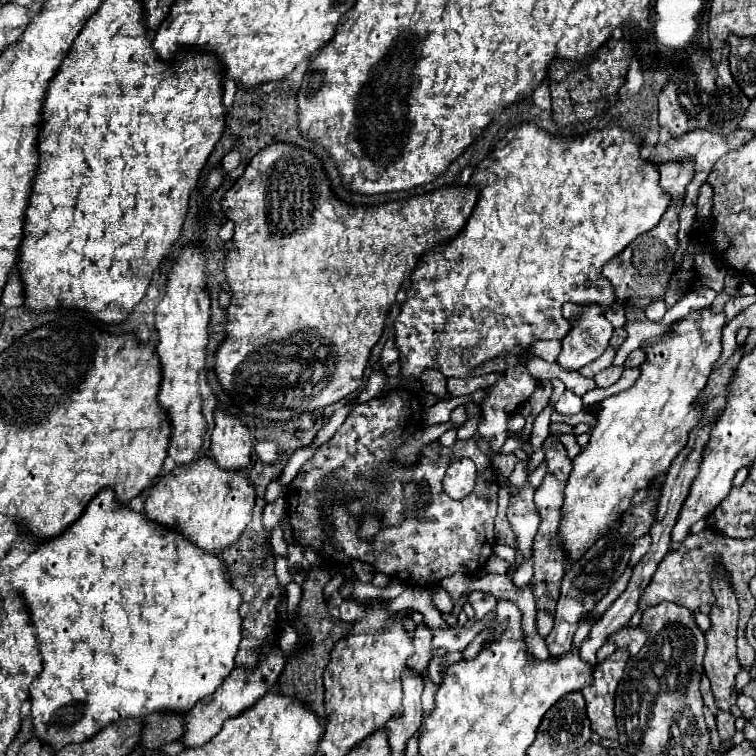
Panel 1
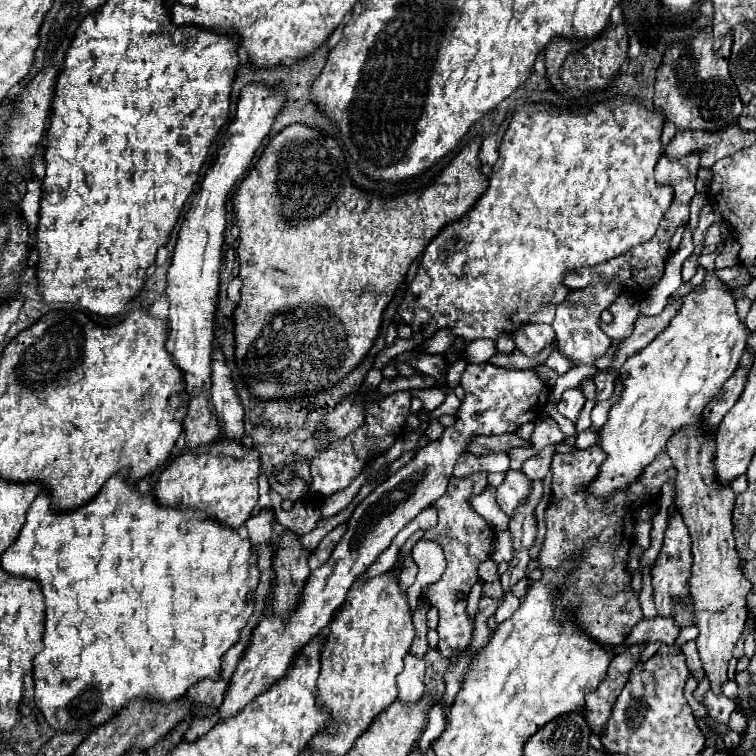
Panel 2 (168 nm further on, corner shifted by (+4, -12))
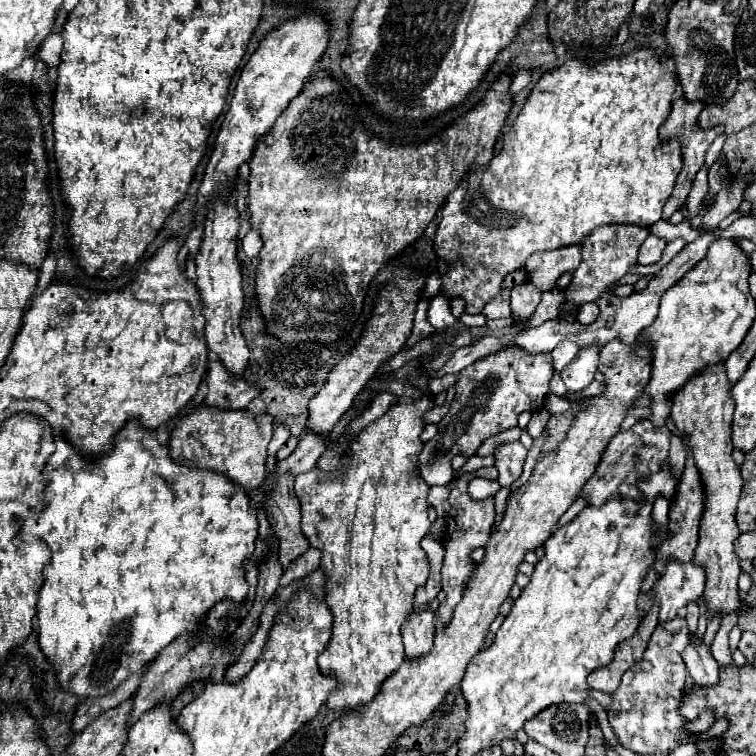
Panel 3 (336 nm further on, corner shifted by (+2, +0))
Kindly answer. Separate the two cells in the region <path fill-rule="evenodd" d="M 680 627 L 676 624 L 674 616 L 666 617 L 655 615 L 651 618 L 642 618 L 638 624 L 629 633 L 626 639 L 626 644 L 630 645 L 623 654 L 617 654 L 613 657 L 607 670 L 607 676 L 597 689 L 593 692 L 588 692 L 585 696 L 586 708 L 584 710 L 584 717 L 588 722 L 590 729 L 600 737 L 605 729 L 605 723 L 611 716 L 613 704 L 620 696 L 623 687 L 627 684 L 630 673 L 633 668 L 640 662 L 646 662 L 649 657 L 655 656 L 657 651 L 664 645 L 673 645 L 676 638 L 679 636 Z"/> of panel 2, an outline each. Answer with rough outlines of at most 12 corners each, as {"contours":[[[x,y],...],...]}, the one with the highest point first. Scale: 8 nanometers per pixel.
{"contours":[[[674,616],[642,618],[628,645],[646,643],[640,661],[673,645],[680,627]],[[646,643],[615,655],[606,678],[585,696],[583,715],[602,736],[613,704],[641,662]]]}

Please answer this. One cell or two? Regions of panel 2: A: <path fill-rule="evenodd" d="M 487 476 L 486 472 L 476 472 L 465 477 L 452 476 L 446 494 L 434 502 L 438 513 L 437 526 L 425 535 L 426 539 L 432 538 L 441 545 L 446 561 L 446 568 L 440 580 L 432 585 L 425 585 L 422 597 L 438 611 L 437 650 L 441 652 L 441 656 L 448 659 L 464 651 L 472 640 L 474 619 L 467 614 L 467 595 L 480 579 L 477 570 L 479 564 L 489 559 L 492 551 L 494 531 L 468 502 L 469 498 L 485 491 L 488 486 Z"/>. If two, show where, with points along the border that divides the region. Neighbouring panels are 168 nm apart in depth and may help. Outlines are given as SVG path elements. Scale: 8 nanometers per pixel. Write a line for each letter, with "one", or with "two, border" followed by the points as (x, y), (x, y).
A: one

